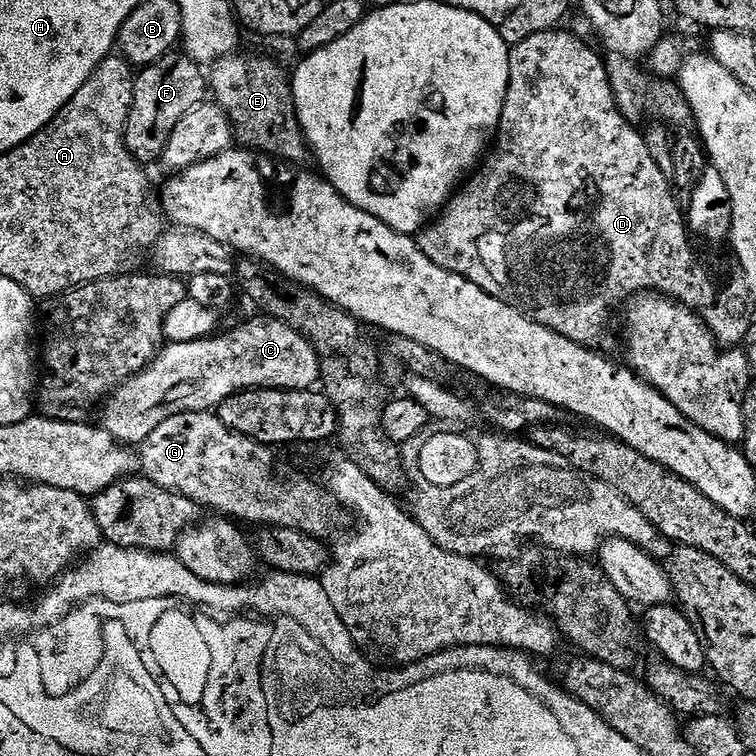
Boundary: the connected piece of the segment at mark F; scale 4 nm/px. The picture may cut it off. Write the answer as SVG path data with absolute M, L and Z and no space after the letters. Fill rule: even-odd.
M169 54L157 64L143 69L132 86L132 109L124 127L124 145L128 147L137 164L149 166L161 159L164 148L174 134L174 126L206 100L206 76L201 65L187 54Z

